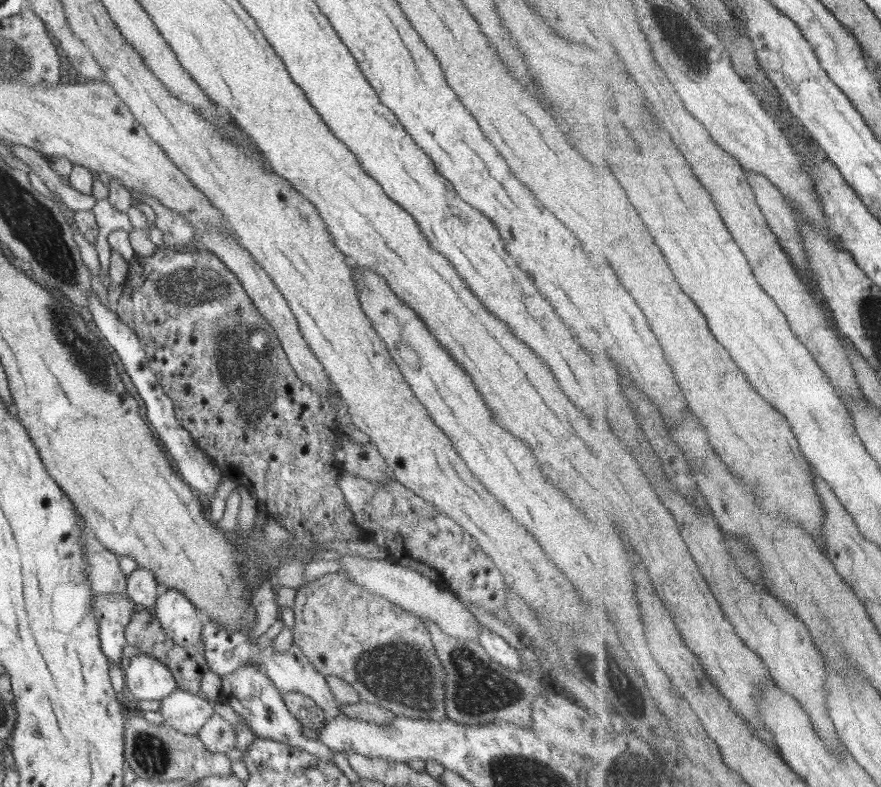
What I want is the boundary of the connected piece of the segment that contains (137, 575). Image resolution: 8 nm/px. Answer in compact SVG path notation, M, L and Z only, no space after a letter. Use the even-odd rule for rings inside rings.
M136 568L126 578L126 592L136 602L136 607L155 614L156 598L161 592L161 585L150 570Z

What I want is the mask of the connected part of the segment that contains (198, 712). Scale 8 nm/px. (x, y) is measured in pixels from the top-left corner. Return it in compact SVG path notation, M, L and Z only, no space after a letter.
M177 688L160 701L166 724L186 736L197 736L203 724L215 713L213 704L200 693Z

